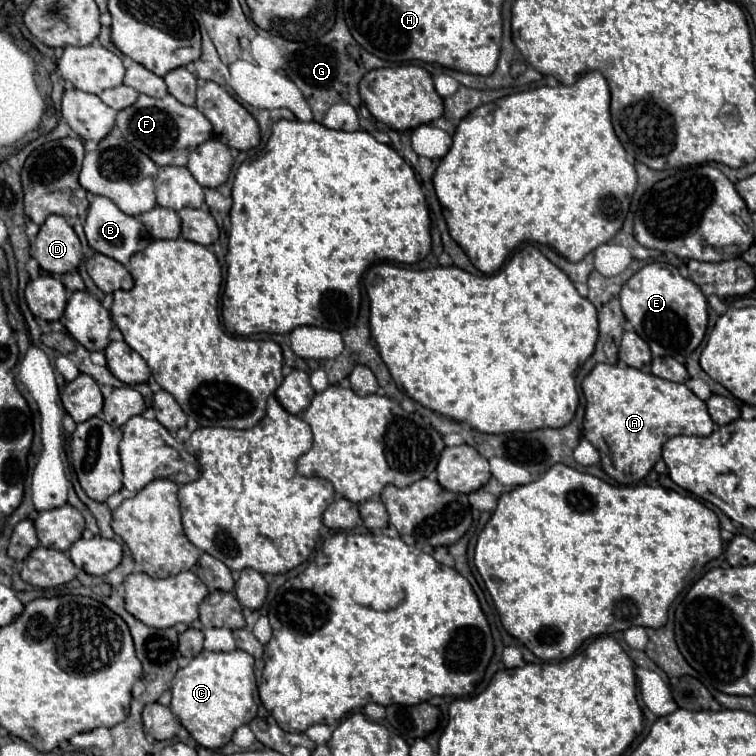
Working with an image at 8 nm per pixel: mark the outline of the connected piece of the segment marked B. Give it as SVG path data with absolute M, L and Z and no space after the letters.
M95 197L95 201L89 205L87 221L85 221L83 229L85 229L85 235L87 235L87 241L89 241L91 249L95 249L97 253L103 253L103 255L107 255L107 257L111 257L111 259L115 259L123 265L129 263L133 253L137 253L139 249L145 249L151 243L151 235L147 233L145 225L137 217L125 215L107 197Z

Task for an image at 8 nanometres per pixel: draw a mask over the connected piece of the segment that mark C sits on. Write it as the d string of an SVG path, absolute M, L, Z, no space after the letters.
M241 649L229 653L201 651L187 667L177 671L171 687L173 699L169 709L179 717L181 725L199 745L207 749L227 745L233 731L257 715L257 705L253 701L257 690L254 665L254 658Z

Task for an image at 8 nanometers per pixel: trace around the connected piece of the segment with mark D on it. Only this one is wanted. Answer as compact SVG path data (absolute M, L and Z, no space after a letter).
M61 215L47 217L33 243L31 255L37 259L41 269L53 275L73 271L83 259L79 237Z

